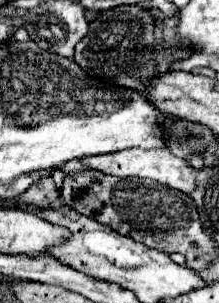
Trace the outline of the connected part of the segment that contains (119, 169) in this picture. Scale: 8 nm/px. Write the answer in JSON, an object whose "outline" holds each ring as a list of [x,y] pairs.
{"outline":[[[131,148],[131,150],[121,150],[121,152],[115,152],[115,154],[101,154],[101,156],[87,156],[87,158],[81,158],[81,162],[87,166],[87,168],[93,168],[93,170],[99,170],[103,174],[113,174],[113,176],[119,176],[119,178],[149,178],[149,180],[155,180],[163,186],[169,186],[169,188],[175,188],[175,190],[181,190],[185,194],[191,194],[195,190],[195,178],[199,174],[199,170],[193,170],[183,158],[177,158],[173,156],[167,148],[151,148],[151,150],[143,150],[143,148]]]}

